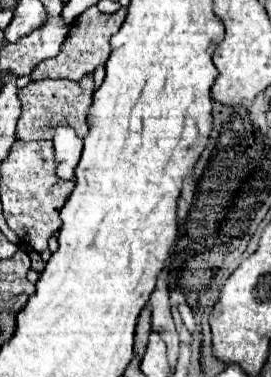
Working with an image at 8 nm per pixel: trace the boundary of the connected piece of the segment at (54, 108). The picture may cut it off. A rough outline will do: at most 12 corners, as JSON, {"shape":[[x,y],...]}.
{"shape":[[93,76],[19,90],[19,140],[51,140],[59,124],[87,136]]}

